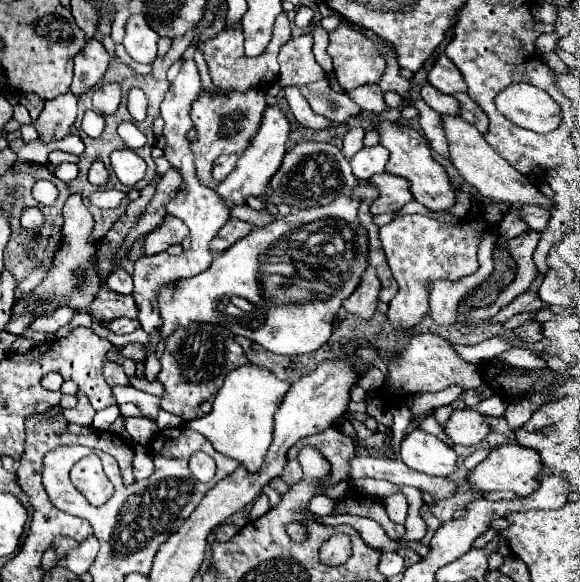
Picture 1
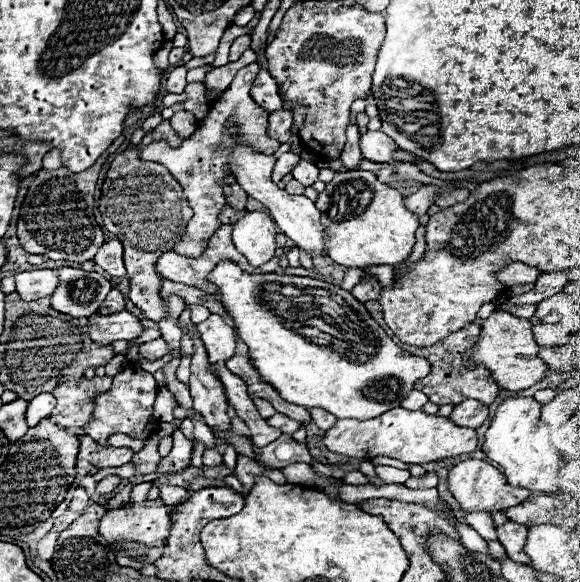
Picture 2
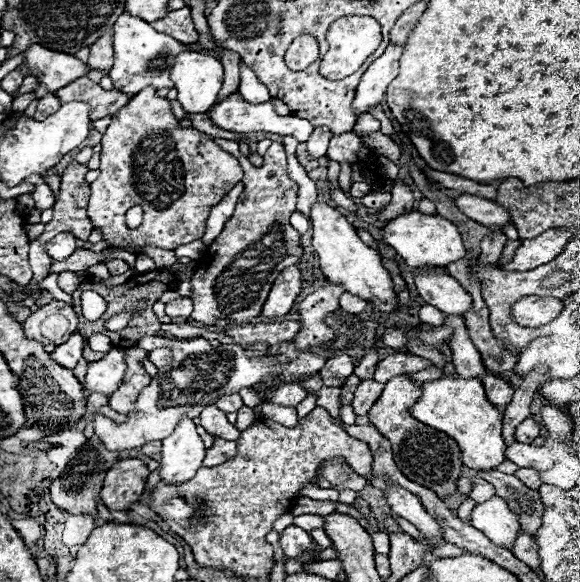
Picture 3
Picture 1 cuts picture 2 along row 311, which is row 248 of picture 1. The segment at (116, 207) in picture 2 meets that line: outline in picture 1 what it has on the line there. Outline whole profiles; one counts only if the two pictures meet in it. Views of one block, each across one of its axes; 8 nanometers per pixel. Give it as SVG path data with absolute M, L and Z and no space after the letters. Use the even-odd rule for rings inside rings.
M166 216L162 224L154 228L154 232L146 234L142 250L146 256L152 256L158 252L164 252L170 244L180 244L184 236L188 236L186 224L182 224L182 220L178 220L176 216Z

